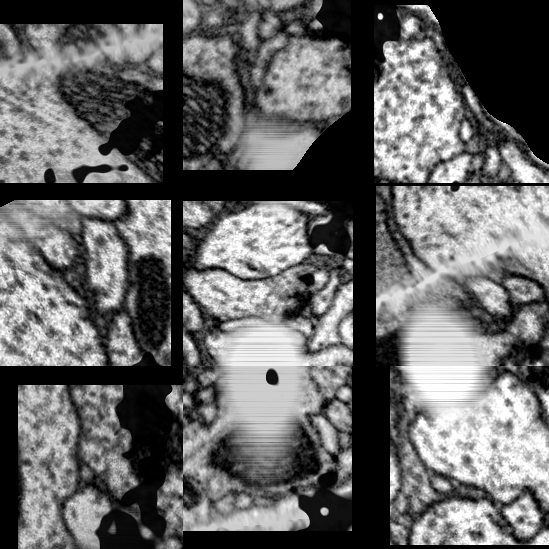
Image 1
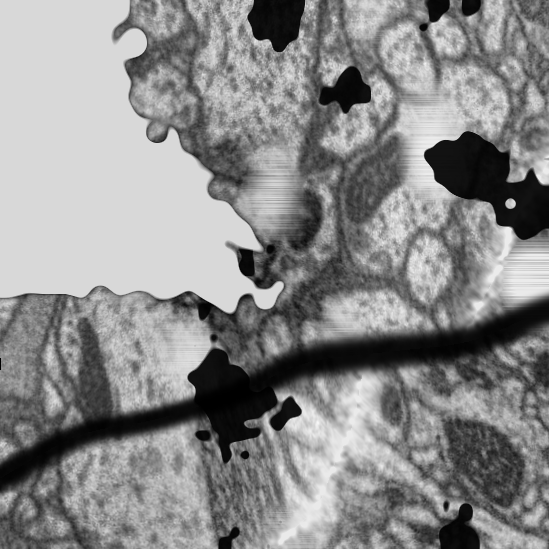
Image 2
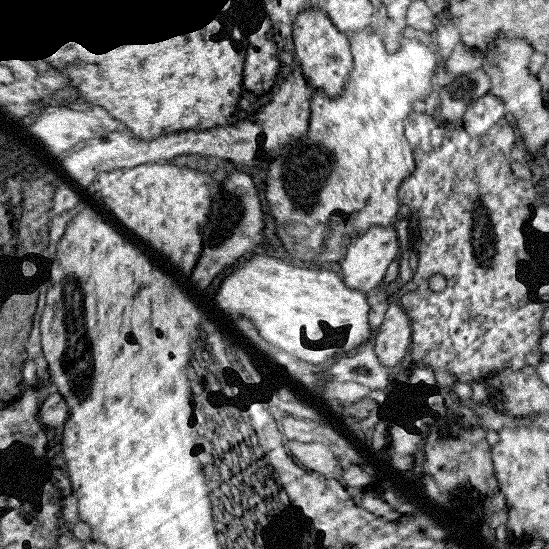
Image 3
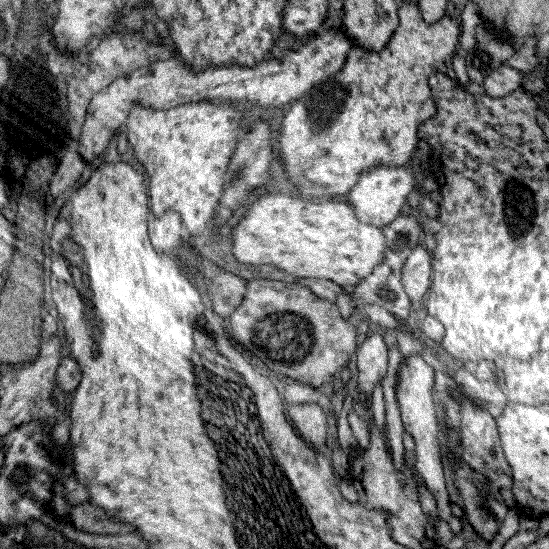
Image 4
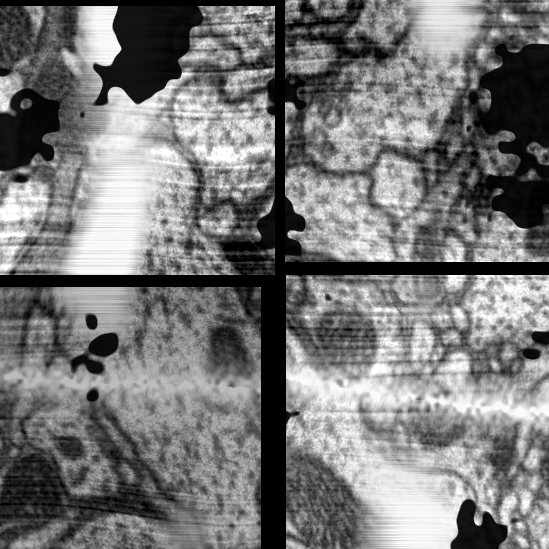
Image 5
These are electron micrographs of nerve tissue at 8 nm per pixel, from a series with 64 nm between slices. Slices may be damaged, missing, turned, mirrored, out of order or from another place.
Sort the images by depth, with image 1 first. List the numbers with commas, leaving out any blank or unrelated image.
1, 2, 3, 4, 5

